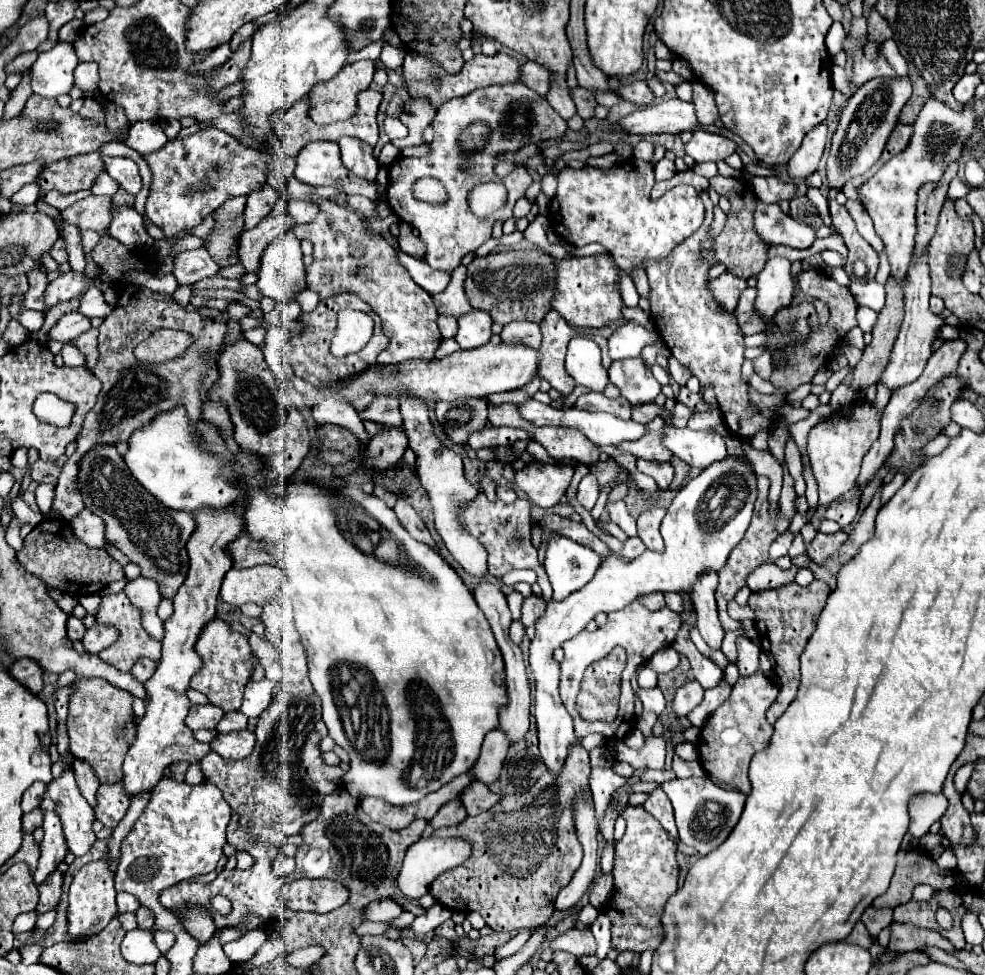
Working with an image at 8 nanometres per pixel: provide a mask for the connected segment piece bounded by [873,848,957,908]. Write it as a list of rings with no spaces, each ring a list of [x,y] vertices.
[[[915,848],[909,852],[899,852],[897,868],[891,878],[891,886],[885,894],[873,900],[873,906],[895,908],[911,900],[911,890],[917,884],[929,884],[935,890],[953,888],[957,884],[955,872],[941,870],[923,848]]]

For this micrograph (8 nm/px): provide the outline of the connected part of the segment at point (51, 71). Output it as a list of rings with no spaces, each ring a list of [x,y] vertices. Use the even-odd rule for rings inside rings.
[[[57,42],[49,52],[41,52],[33,64],[33,92],[45,98],[57,98],[69,94],[75,86],[73,70],[77,66],[77,56],[73,44]]]

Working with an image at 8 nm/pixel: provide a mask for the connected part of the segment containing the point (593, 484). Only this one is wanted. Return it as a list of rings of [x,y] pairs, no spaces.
[[[589,472],[587,476],[583,476],[583,480],[579,482],[576,497],[579,504],[587,510],[587,504],[593,508],[599,496],[599,488],[597,488],[597,480],[593,480],[593,474]]]

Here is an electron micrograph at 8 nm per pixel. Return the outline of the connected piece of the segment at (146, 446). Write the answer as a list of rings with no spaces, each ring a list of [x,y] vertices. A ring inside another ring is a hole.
[[[175,406],[151,418],[129,436],[127,444],[127,468],[163,506],[193,514],[203,508],[225,510],[225,506],[235,506],[245,500],[241,506],[245,518],[243,532],[263,542],[265,552],[281,560],[295,588],[295,626],[307,654],[309,678],[315,694],[321,698],[329,736],[351,758],[351,768],[345,772],[343,784],[353,798],[375,796],[393,806],[407,806],[471,770],[479,758],[485,734],[499,724],[499,706],[507,702],[503,658],[485,616],[457,572],[431,546],[411,538],[391,508],[373,494],[363,492],[357,484],[339,488],[339,494],[361,504],[361,508],[381,522],[403,546],[411,562],[409,566],[391,566],[349,544],[341,536],[333,514],[337,498],[325,494],[321,490],[325,488],[323,484],[315,480],[269,484],[263,476],[265,458],[245,452],[243,448],[233,454],[217,426],[201,420],[189,422],[183,406]]]

